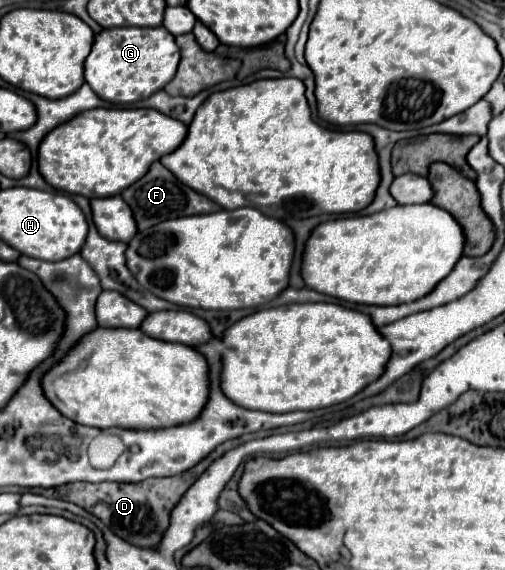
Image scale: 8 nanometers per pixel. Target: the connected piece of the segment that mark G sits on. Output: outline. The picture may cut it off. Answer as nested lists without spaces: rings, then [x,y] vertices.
[[[112,27],[96,35],[90,55],[86,57],[86,83],[100,95],[100,99],[130,105],[160,91],[176,73],[180,49],[172,35],[160,27]]]

